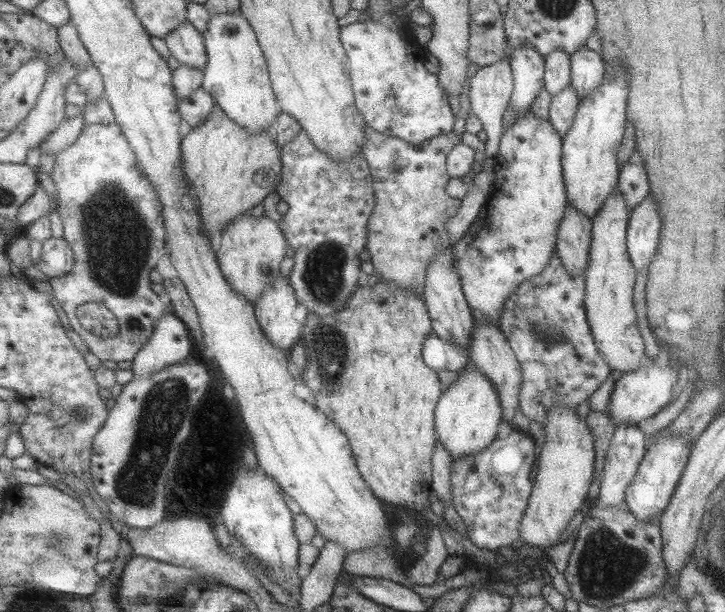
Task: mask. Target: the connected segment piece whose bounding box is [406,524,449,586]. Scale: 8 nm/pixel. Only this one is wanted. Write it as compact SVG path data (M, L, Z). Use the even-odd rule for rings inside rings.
M433 525L430 539L426 542L425 554L416 561L416 564L406 574L412 582L416 582L420 586L435 584L438 576L437 570L449 555L439 526Z

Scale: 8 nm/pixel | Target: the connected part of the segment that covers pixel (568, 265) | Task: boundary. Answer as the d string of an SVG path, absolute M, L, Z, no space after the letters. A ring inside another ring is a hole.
M567 202L565 215L557 232L556 250L568 274L586 274L592 231L593 219Z

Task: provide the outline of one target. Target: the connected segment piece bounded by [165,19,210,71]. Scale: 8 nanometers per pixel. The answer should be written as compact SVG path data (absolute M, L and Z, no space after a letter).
M190 19L165 40L182 65L207 70L210 60L207 40Z

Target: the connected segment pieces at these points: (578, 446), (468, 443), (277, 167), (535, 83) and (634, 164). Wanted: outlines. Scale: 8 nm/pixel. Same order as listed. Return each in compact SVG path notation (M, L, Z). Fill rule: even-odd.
M556 405L542 422L541 433L544 433L546 442L540 449L538 473L528 500L528 510L519 524L519 545L534 546L539 551L555 546L585 503L594 480L594 435L588 429L587 420L576 414L576 409Z
M467 365L458 373L459 379L448 387L444 397L440 397L435 411L437 438L440 445L446 447L453 462L465 456L476 456L480 451L490 447L496 439L498 424L503 415L496 388L484 375L480 375L480 370Z
M216 105L215 114L203 126L187 129L183 140L183 171L190 183L197 200L199 211L204 223L203 231L212 241L219 241L223 233L237 218L241 218L251 210L260 206L283 182L284 161L283 149L278 147L271 131L252 134L240 123L232 120L228 113L219 105Z
M525 44L512 52L510 64L513 72L513 93L509 108L520 115L531 110L533 100L545 88L545 58L531 44Z
M635 150L630 161L620 169L617 191L626 201L626 206L632 210L649 196L650 189L644 161Z

